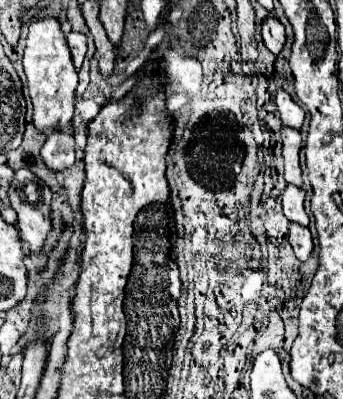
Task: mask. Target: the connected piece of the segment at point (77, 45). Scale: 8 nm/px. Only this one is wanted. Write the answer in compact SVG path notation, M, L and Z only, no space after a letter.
M70 32L68 34L68 46L72 52L72 60L76 70L82 66L82 60L86 56L86 36L82 32Z

